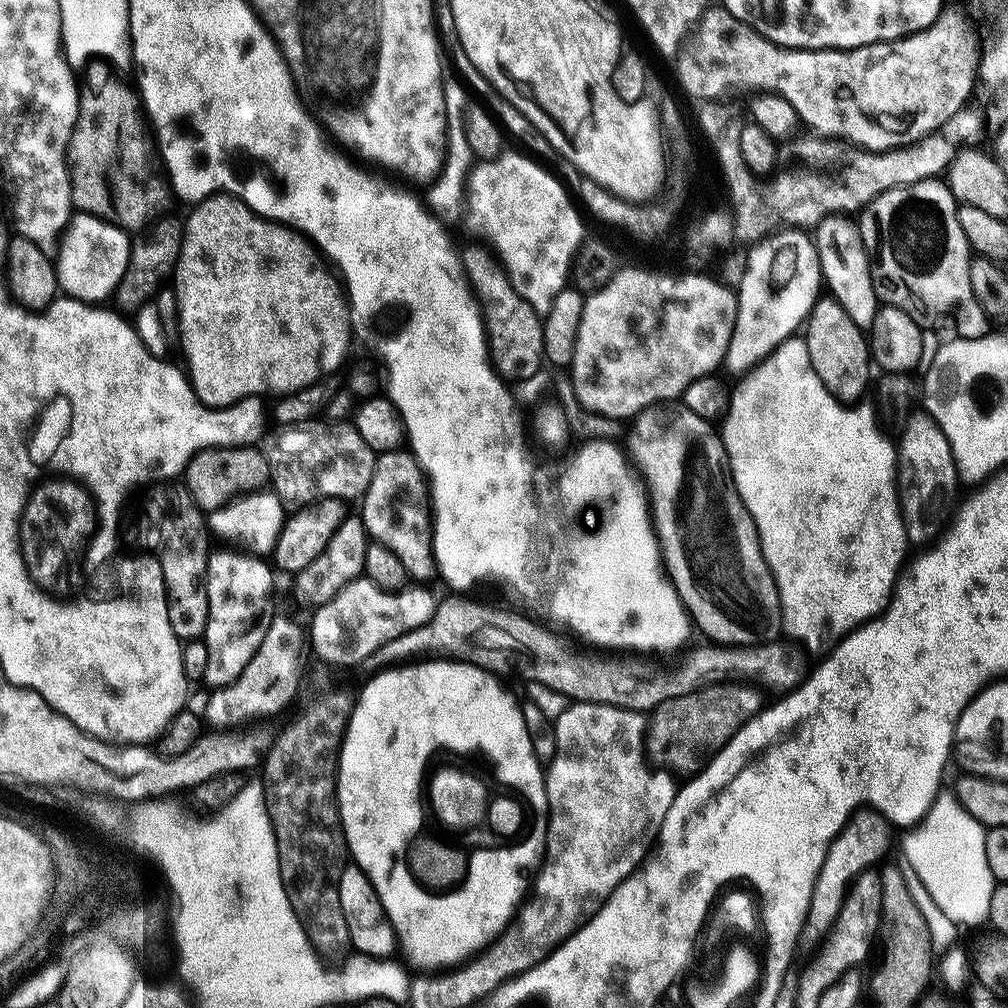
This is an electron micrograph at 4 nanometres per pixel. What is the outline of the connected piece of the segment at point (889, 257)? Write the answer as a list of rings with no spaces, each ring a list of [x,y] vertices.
[[[933,178],[886,190],[870,203],[876,219],[876,236],[880,239],[880,257],[872,265],[872,281],[876,299],[881,305],[906,310],[920,327],[931,330],[939,320],[949,316],[961,340],[973,340],[989,335],[990,317],[984,312],[971,289],[970,268],[974,253],[962,230],[959,207],[943,179]]]

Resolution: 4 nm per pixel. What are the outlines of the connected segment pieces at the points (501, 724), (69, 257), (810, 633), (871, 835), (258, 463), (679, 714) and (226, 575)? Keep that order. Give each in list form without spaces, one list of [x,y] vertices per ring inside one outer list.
[[[428,658],[423,662],[389,666],[373,676],[376,677],[361,690],[360,697],[355,697],[340,747],[336,806],[340,810],[340,825],[344,827],[346,852],[351,863],[357,864],[370,878],[384,907],[384,915],[392,924],[399,951],[404,951],[403,959],[416,968],[428,968],[424,970],[448,970],[453,967],[452,948],[464,948],[464,908],[460,908],[460,900],[444,900],[444,912],[452,908],[452,912],[448,912],[452,924],[440,924],[440,900],[431,900],[424,892],[416,892],[408,876],[403,876],[400,864],[400,848],[404,848],[404,840],[408,840],[412,828],[416,828],[416,776],[420,776],[420,764],[424,764],[424,756],[428,756],[436,744],[485,752],[504,780],[516,780],[518,774],[536,774],[542,762],[534,754],[534,746],[530,746],[521,701],[516,701],[500,685],[499,675],[459,660]]]
[[[77,211],[59,233],[58,244],[59,242],[60,249],[54,252],[56,283],[59,291],[65,297],[85,302],[104,302],[107,296],[109,299],[128,269],[129,233],[123,228],[117,228],[114,224],[107,224],[106,221],[99,220],[97,216]]]
[[[799,335],[789,336],[787,340],[783,340],[767,358],[745,372],[748,373],[741,378],[740,385],[736,389],[734,387],[731,389],[726,415],[722,420],[724,423],[722,439],[730,462],[732,481],[736,483],[736,489],[746,510],[750,510],[754,518],[762,554],[776,579],[780,595],[780,622],[783,635],[805,645],[816,644],[819,640],[839,642],[849,632],[855,632],[861,624],[867,624],[888,607],[897,579],[906,564],[904,551],[910,548],[910,541],[908,532],[904,528],[904,518],[900,515],[900,497],[896,490],[897,445],[893,441],[891,444],[880,433],[881,425],[871,403],[860,402],[855,406],[845,406],[829,394],[826,386],[822,386],[822,378],[814,374],[814,366],[810,366],[807,339]]]
[[[864,806],[853,812],[852,817],[844,824],[844,829],[833,838],[831,846],[828,847],[826,858],[822,862],[822,870],[814,882],[810,910],[804,923],[805,937],[822,938],[827,935],[832,923],[836,921],[840,906],[852,881],[861,872],[869,871],[884,860],[882,858],[887,854],[888,847],[892,844],[892,832],[894,833],[893,825],[876,809]]]
[[[256,446],[207,448],[198,452],[182,473],[183,487],[205,513],[221,508],[237,497],[261,491],[268,483],[268,463],[264,453]]]
[[[726,682],[668,699],[653,709],[648,718],[646,752],[655,765],[672,772],[694,774],[746,721],[761,711],[761,691],[750,684]]]
[[[228,550],[232,552],[213,551],[208,558],[208,574],[206,587],[208,590],[208,621],[204,627],[202,645],[208,651],[208,657],[204,660],[204,680],[209,684],[209,689],[225,688],[232,684],[246,670],[246,662],[254,658],[262,638],[266,634],[270,623],[268,611],[272,608],[272,572],[273,569],[264,565],[261,557],[245,554],[240,550]]]

